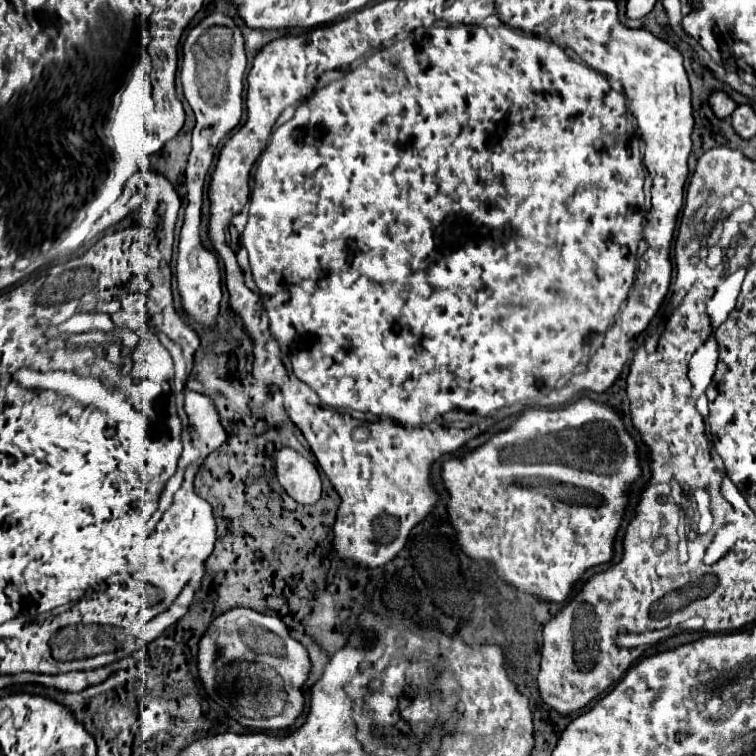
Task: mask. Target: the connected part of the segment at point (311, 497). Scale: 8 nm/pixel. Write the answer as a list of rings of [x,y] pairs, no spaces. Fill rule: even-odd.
[[[284,446],[276,454],[276,474],[282,488],[300,504],[314,504],[320,498],[322,484],[318,468],[300,452]]]

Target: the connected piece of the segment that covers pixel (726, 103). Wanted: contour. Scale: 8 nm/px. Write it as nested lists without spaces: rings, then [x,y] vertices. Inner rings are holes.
[[[722,90],[710,94],[710,106],[718,118],[728,118],[736,110],[736,102]]]

